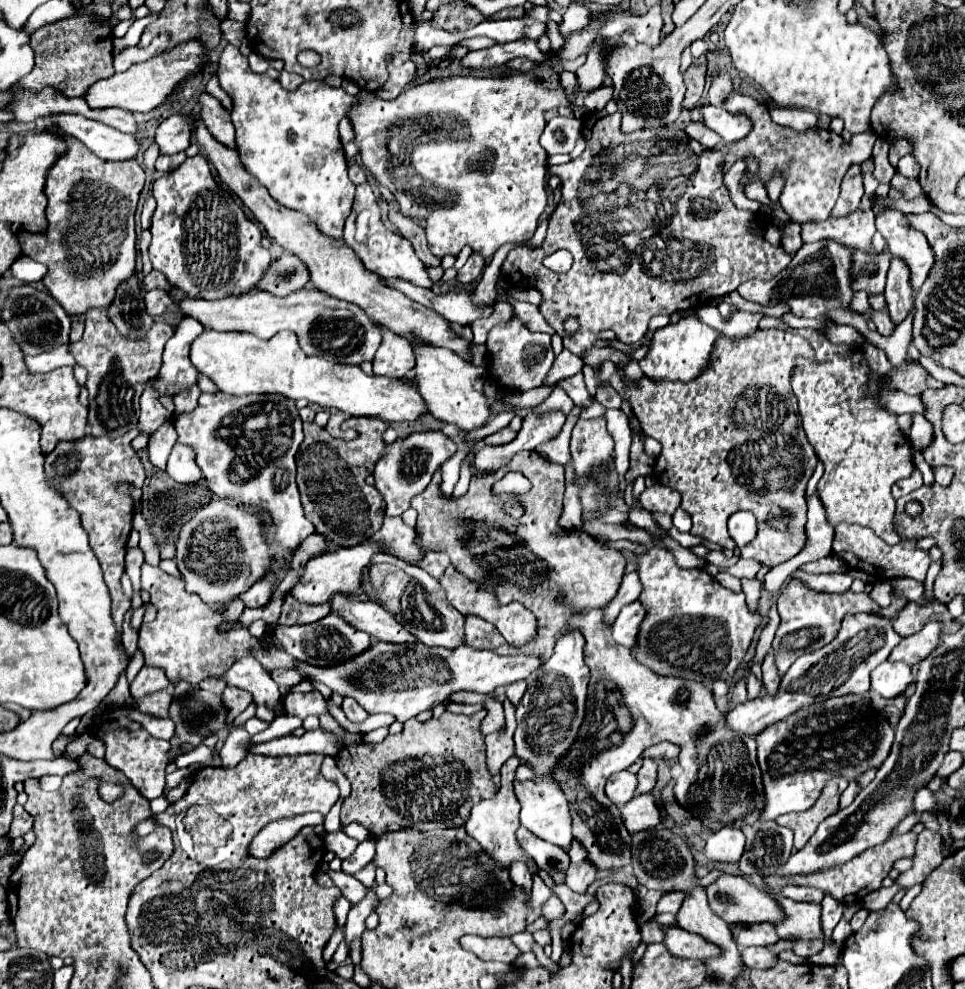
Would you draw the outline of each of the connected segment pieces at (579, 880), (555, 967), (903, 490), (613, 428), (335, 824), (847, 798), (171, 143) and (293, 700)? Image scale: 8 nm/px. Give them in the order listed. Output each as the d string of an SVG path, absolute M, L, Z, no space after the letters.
M577 841L571 845L571 849L567 853L571 857L571 865L565 873L565 883L567 883L569 889L585 895L589 885L595 881L597 869L595 869L595 865L591 865L591 861L587 859L585 849Z
M535 943L535 945L533 945L533 949L531 949L531 951L533 951L533 953L535 953L535 957L537 958L537 960L539 961L540 964L542 964L543 966L545 966L546 969L548 969L550 972L556 972L559 970L559 965L552 962L552 960L549 957L546 957L545 953L544 953L544 949L543 947L541 947L541 945L537 945L537 943Z
M915 469L915 473L913 473L911 477L901 479L901 481L897 481L897 483L893 485L893 497L895 497L895 499L899 499L899 497L903 497L903 495L909 495L911 491L919 489L921 485L923 485L921 471L919 471L919 469Z
M609 409L605 413L605 419L607 419L607 429L609 433L613 435L615 439L615 467L621 475L621 485L623 485L623 491L625 491L625 473L629 469L629 447L631 447L631 429L629 429L629 423L627 423L627 417L623 411L619 409Z
M339 799L339 801L331 807L331 811L329 811L329 815L325 817L325 823L323 823L325 831L337 831L337 829L341 829L341 823L339 823L341 805L343 805L343 799Z
M849 783L849 787L841 793L841 801L839 801L839 807L837 807L837 811L839 809L845 809L851 801L853 801L853 797L859 793L859 787L857 787L857 783Z
M183 113L165 119L155 135L155 141L161 147L161 155L175 155L179 151L185 151L191 143L193 123L197 119L199 115L183 115Z
M319 691L289 693L285 695L285 713L305 719L307 715L321 715L327 711L327 703Z

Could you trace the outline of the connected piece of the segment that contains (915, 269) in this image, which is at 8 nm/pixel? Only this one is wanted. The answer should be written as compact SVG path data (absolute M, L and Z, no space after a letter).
M883 209L877 213L877 231L885 237L891 255L907 261L913 293L917 293L935 261L925 235L913 229L907 217L895 209Z

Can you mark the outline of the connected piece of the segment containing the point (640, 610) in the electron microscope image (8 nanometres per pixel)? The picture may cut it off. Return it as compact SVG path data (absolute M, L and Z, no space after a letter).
M641 601L625 605L612 625L612 637L616 643L629 649L635 648L637 635L639 635L639 625L641 625L645 615L647 615L647 609Z

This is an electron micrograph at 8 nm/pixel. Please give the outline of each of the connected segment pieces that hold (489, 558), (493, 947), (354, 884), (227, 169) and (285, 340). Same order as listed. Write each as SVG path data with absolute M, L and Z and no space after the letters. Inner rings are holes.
M523 451L497 473L471 477L469 491L463 499L441 497L439 485L441 473L437 471L429 487L411 499L411 507L419 513L417 531L421 533L423 545L437 551L443 549L461 573L495 589L501 605L519 601L537 617L537 639L523 647L511 647L495 625L471 615L465 623L467 645L499 655L539 655L545 661L551 657L555 641L563 635L571 609L605 607L619 591L627 565L621 551L603 547L589 535L581 535L581 531L563 531L557 525L565 491L561 465L547 461L537 451ZM509 471L523 473L531 481L531 493L517 495L517 501L525 507L521 519L511 519L503 513L501 505L507 501L507 495L493 495L493 483L503 479ZM559 591L565 591L565 605L555 603Z
M465 935L461 939L463 949L475 953L481 959L491 959L491 961L501 961L513 965L515 959L521 955L521 951L511 943L509 937L491 937L483 939L477 935Z
M323 863L323 869L325 869L327 875L335 881L335 885L341 889L341 895L343 895L347 901L359 903L359 901L365 897L367 887L365 887L363 883L359 883L353 875L347 875L347 873L343 873L343 871L335 873L335 871L331 871L331 869L327 867L327 863Z
M203 121L195 123L195 139L197 139L199 147L203 149L205 157L209 159L209 163L217 169L219 177L253 211L255 219L265 227L267 235L275 243L279 243L283 249L295 253L309 267L311 283L317 289L321 289L323 293L329 293L331 297L337 297L341 301L361 307L369 319L391 329L395 335L405 337L411 343L431 343L435 347L445 347L445 349L451 349L453 353L457 353L461 359L473 361L471 343L461 339L451 329L449 321L439 317L433 309L427 309L415 301L409 301L407 297L403 297L401 291L381 285L379 275L367 271L363 267L363 263L359 261L359 257L355 257L355 251L351 247L347 247L347 243L343 239L333 239L333 237L319 233L319 229L315 229L315 223L305 213L299 213L299 211L293 211L293 209L287 209L287 207L275 203L275 199L269 197L267 189L263 185L259 185L259 181L255 181L255 177L251 177L247 173L247 169L239 161L237 151L217 143L211 137L211 133L207 131L207 127L203 125Z
M205 329L191 345L191 363L229 395L279 393L293 401L307 399L321 407L335 407L349 417L377 417L385 423L413 423L427 413L417 387L405 377L371 377L357 365L331 363L305 355L291 331L281 331L265 341L251 333Z

